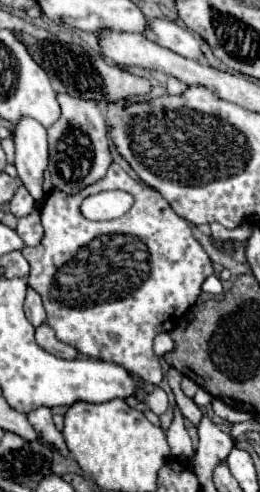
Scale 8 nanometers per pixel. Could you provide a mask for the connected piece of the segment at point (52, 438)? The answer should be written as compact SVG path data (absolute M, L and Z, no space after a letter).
M40 407L32 413L28 413L28 421L32 423L32 427L38 433L38 437L42 439L42 443L52 445L62 457L68 457L68 447L66 447L64 435L54 427L48 407Z

